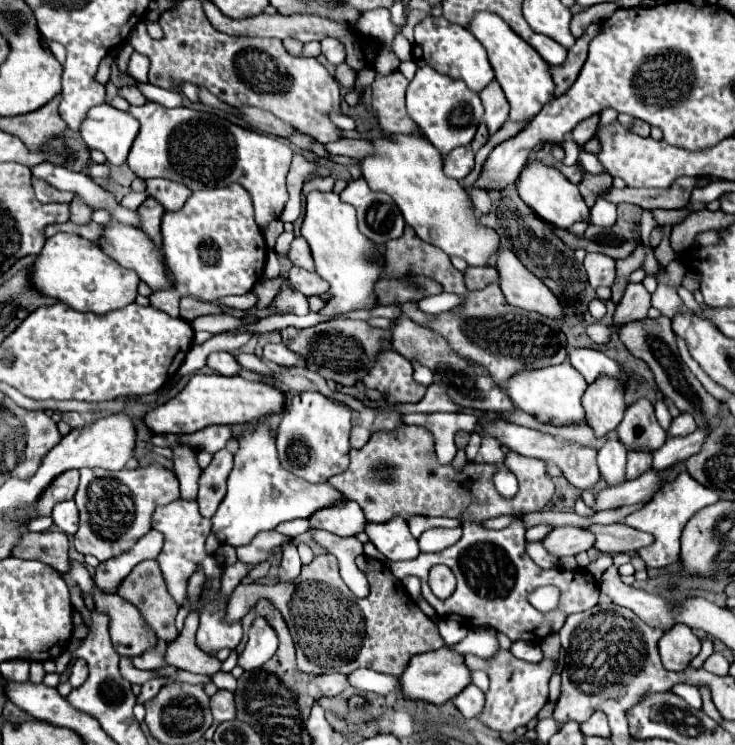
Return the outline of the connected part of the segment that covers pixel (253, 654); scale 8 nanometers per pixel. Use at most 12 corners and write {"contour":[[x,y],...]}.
{"contour":[[261,616],[237,660],[245,672],[263,666],[277,650],[275,630]]}

